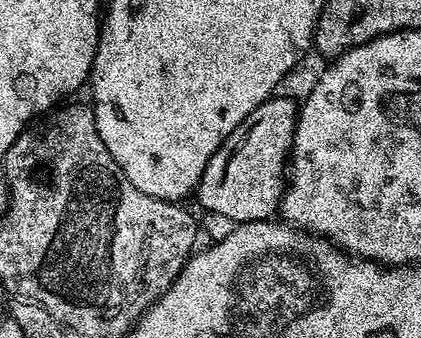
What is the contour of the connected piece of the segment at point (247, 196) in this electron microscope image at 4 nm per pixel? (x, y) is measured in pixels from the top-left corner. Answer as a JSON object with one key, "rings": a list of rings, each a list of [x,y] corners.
{"rings":[[[273,95],[252,112],[247,125],[248,133],[238,140],[234,154],[226,166],[220,205],[215,213],[217,217],[225,216],[241,225],[255,220],[271,220],[277,215],[286,191],[286,169],[296,143],[298,123],[298,104],[290,97],[280,95]]]}

